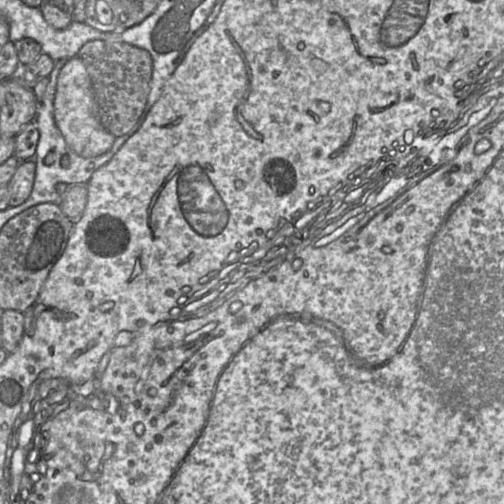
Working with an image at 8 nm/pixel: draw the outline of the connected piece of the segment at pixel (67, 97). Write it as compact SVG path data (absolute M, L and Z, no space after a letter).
M77 56L68 59L58 74L54 99L54 121L68 147L83 158L93 158L104 154L112 147L116 139L99 120L90 77L84 63Z

